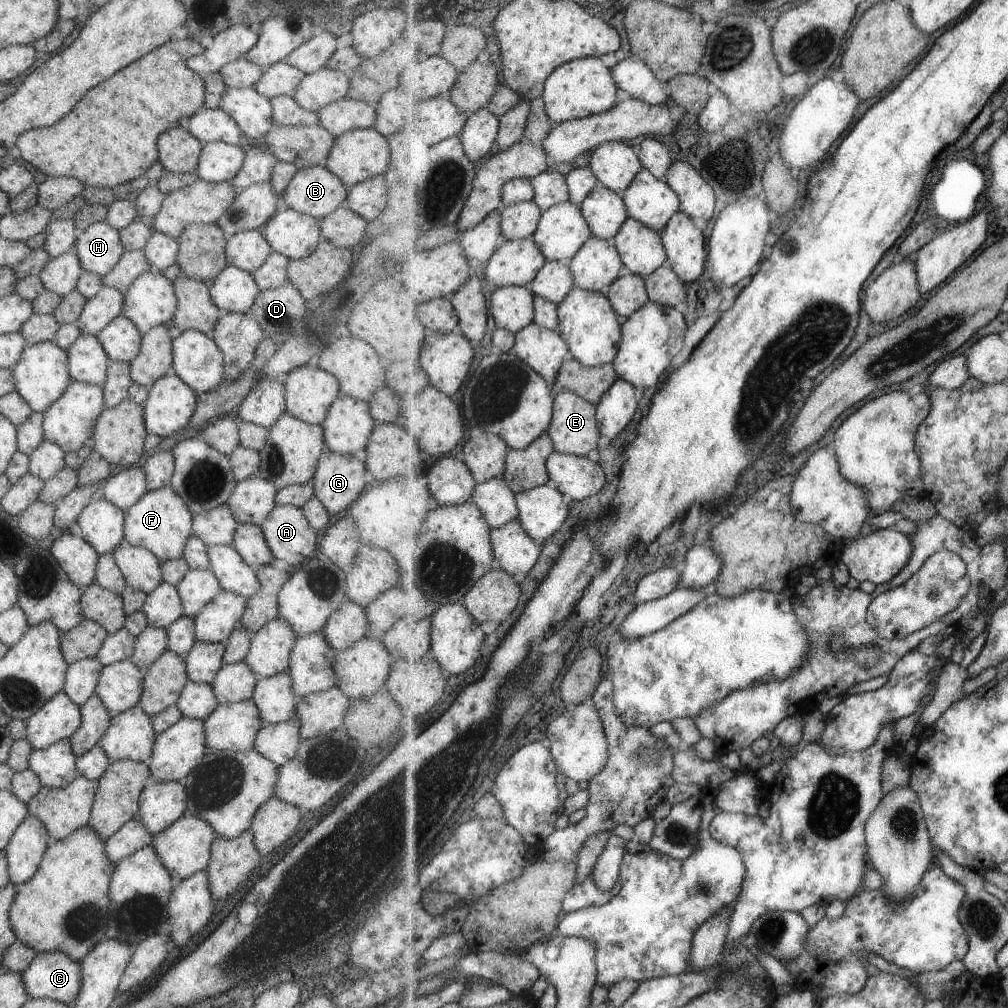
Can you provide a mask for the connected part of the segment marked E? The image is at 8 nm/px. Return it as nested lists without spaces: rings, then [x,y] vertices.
[[[569,391],[557,393],[554,397],[554,420],[548,433],[554,440],[555,451],[586,457],[591,450],[599,446],[602,435],[598,425],[596,404]]]

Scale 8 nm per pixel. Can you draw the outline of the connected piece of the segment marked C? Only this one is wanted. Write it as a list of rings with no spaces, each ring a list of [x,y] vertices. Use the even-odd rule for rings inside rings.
[[[47,951],[36,957],[20,972],[28,998],[46,998],[63,1004],[71,1004],[80,989],[80,961],[74,961],[61,951]]]

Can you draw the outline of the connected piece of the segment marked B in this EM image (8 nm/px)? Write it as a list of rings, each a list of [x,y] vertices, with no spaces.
[[[325,167],[298,169],[280,194],[280,207],[322,219],[342,206],[347,187]]]

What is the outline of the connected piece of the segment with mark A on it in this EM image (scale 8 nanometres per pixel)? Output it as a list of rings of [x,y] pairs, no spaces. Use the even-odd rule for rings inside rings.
[[[276,504],[260,527],[272,555],[285,560],[290,570],[317,553],[320,533],[307,524],[299,507]]]

